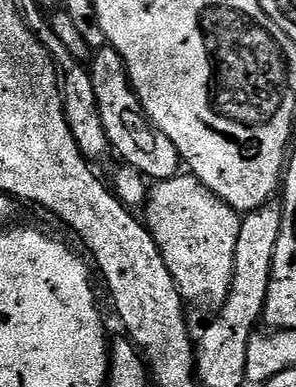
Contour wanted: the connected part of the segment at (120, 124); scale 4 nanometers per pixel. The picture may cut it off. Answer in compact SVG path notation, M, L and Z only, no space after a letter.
M102 47L103 50L94 58L91 63L91 75L95 86L95 98L99 102L99 118L103 118L103 130L107 130L109 147L114 153L118 152L122 156L124 163L136 172L148 178L150 181L158 182L171 179L182 171L183 161L181 155L177 153L177 147L153 125L146 116L143 106L139 102L137 93L133 91L133 85L129 82L129 73L125 70L125 62L121 59L114 48Z

